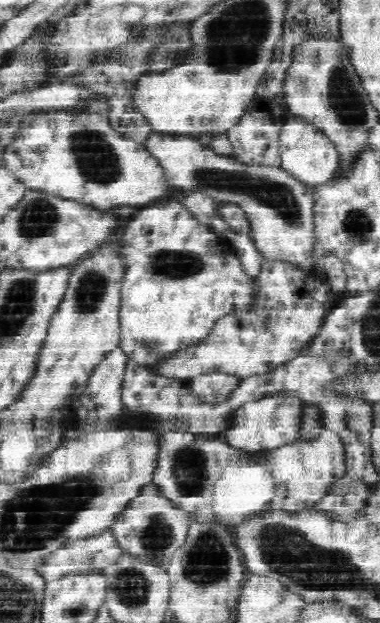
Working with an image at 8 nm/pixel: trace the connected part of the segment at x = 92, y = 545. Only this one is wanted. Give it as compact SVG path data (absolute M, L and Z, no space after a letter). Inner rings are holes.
M107 528L99 536L67 543L59 552L54 552L55 556L47 557L47 564L43 564L39 572L43 572L47 580L55 580L55 576L79 568L107 568L123 553L114 529Z

